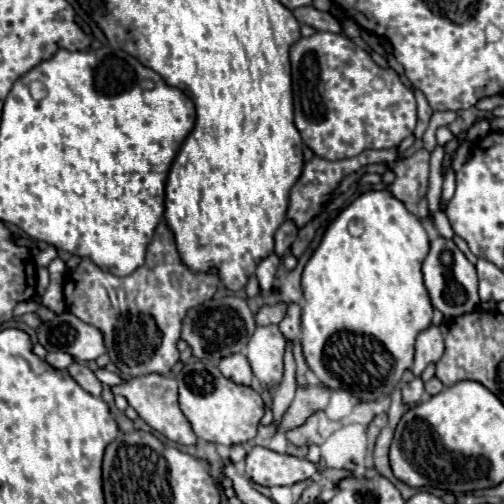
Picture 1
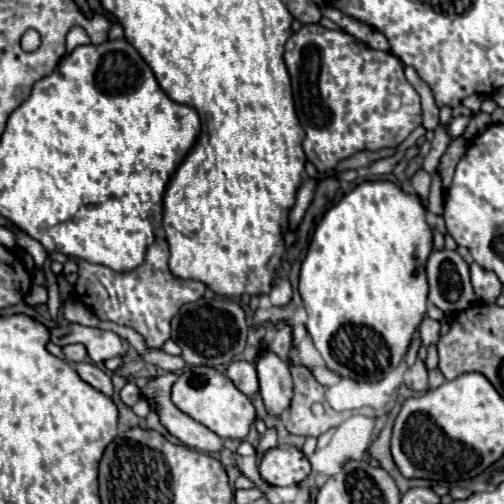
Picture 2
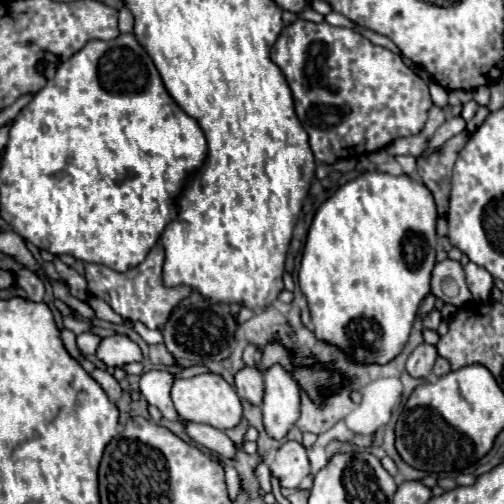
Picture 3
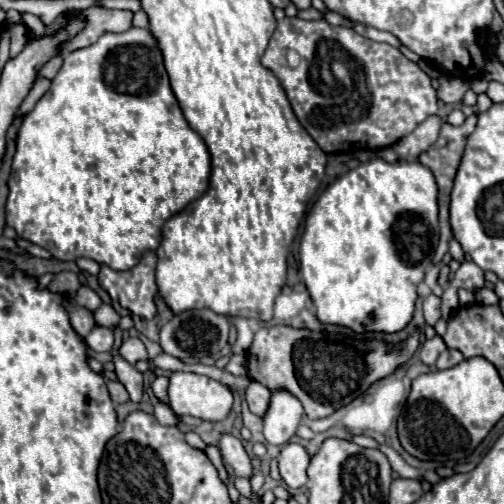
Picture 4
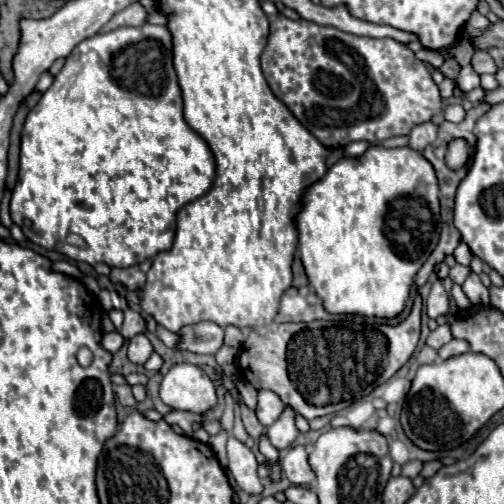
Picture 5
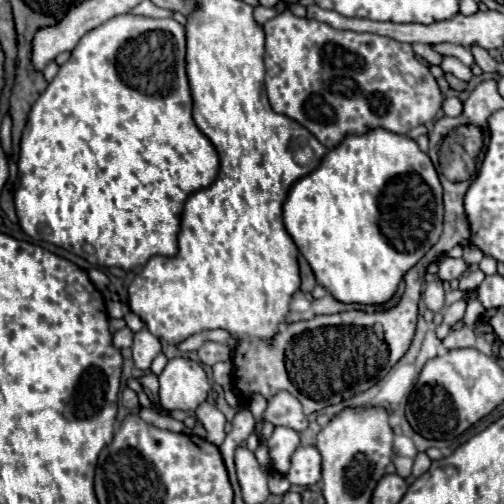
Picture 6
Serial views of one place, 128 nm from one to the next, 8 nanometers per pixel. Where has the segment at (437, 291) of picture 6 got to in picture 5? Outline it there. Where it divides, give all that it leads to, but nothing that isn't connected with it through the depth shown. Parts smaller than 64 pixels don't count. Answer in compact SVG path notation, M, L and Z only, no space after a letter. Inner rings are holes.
M434 282L432 284L432 290L428 294L426 308L428 308L428 316L430 318L438 318L440 314L446 314L448 312L448 308L450 308L450 296L444 290L442 282Z

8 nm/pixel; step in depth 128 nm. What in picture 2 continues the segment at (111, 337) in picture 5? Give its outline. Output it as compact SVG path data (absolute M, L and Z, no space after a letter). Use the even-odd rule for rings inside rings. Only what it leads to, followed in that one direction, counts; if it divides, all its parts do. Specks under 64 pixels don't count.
M70 344L68 348L62 348L62 352L64 352L64 358L68 364L76 364L76 362L86 360L86 352L84 352L82 344Z

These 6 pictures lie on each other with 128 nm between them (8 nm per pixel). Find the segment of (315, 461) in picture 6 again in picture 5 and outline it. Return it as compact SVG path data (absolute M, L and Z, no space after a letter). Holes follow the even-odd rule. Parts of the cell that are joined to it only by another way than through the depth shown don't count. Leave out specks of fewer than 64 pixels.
M294 446L282 456L282 470L284 470L284 476L294 486L314 484L312 470L308 468L308 454L306 454L304 446Z

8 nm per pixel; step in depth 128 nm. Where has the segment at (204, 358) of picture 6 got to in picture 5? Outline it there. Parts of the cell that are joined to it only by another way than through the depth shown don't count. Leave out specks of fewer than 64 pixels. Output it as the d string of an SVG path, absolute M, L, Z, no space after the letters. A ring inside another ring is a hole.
M198 322L188 324L178 330L178 344L180 352L194 352L194 354L216 354L224 342L224 328L214 322Z

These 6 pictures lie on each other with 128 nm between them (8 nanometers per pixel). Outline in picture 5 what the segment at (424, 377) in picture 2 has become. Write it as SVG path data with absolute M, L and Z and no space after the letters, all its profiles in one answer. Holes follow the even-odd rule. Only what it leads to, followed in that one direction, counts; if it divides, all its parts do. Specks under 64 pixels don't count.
M444 324L444 326L438 326L434 332L430 332L430 336L428 336L428 346L430 348L434 348L434 350L440 350L446 342L450 342L452 340L452 334L450 334L450 328L448 328L448 324Z

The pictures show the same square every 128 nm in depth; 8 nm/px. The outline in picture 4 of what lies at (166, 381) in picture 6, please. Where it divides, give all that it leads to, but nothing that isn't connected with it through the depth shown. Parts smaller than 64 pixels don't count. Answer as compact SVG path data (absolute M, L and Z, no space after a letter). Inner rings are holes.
M172 372L168 398L176 414L208 422L224 420L234 404L232 390L226 384L194 372Z

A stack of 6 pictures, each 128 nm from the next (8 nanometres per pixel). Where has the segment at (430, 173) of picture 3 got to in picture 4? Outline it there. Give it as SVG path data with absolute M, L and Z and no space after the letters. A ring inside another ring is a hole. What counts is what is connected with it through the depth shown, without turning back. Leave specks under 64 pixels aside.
M476 114L468 116L466 122L462 126L450 126L450 124L444 124L442 130L440 130L440 138L426 150L418 156L420 164L424 164L426 168L430 168L430 172L434 174L436 178L436 184L438 184L438 206L440 206L438 220L439 220L439 243L436 248L436 254L434 254L434 262L440 262L442 256L448 252L448 240L452 238L452 230L450 230L450 224L448 224L448 206L450 206L450 192L452 192L452 184L454 184L454 176L456 176L456 168L458 168L458 162L460 162L460 156L462 156L462 150L464 150L464 144L466 144L466 138L470 136L470 132L474 130L476 126Z

